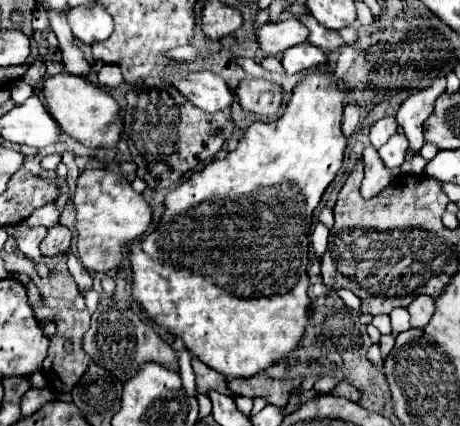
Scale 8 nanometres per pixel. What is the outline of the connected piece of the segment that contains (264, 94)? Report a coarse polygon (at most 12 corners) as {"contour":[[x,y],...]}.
{"contour":[[266,79],[242,81],[244,111],[264,117],[282,105],[282,87]]}

